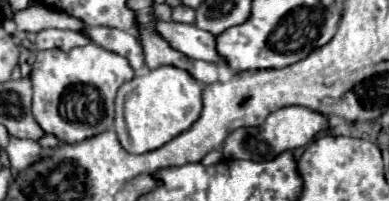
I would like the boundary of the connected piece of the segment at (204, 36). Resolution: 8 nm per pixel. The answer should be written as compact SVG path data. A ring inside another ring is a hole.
M158 22L156 30L162 38L170 42L172 48L180 50L188 58L208 60L218 66L228 66L226 58L222 58L216 50L214 34L206 30L198 30L194 24L178 24L178 22Z

